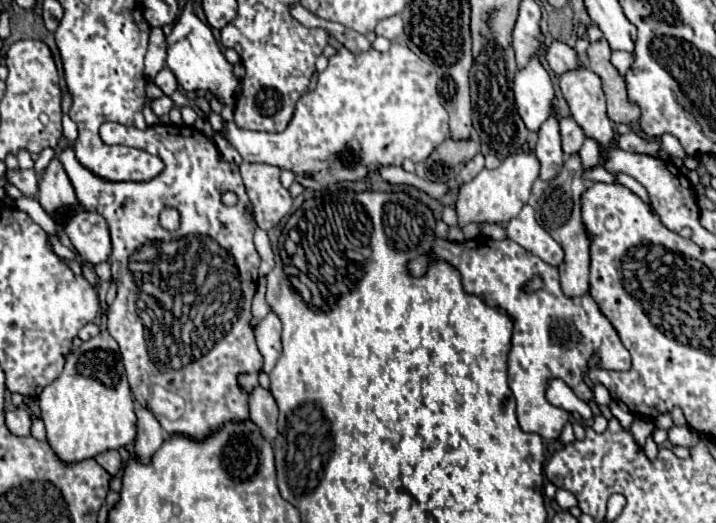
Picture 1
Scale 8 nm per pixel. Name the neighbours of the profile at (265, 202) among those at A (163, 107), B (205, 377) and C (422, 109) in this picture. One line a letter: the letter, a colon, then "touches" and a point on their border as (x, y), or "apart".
A: apart
B: touches (247, 195)
C: touches (263, 163)

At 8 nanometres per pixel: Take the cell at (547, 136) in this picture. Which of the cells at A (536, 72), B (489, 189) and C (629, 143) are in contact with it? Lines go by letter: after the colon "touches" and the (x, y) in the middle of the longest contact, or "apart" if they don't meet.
A: touches (545, 120)
B: touches (537, 161)
C: apart

